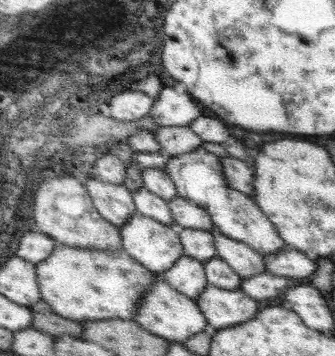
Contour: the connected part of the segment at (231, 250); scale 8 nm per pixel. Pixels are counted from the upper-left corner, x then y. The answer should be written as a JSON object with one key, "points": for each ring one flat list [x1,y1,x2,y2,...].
{"points":[[213,229,209,231,213,239,213,249,215,249,215,259,221,259,227,263,227,267,239,277,239,279,249,279,255,275,263,273,263,259,259,253,249,249,245,243,237,243,235,239,227,239,221,235,221,231]]}

